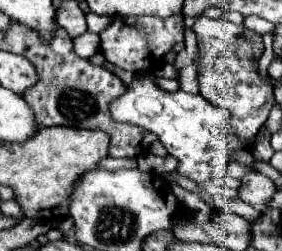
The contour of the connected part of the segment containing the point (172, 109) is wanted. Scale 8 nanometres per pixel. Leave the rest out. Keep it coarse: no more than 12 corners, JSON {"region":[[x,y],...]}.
{"region":[[139,77],[113,121],[155,133],[195,183],[241,149],[229,113]]}

